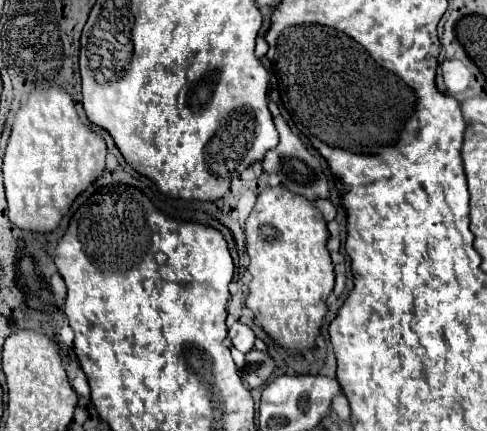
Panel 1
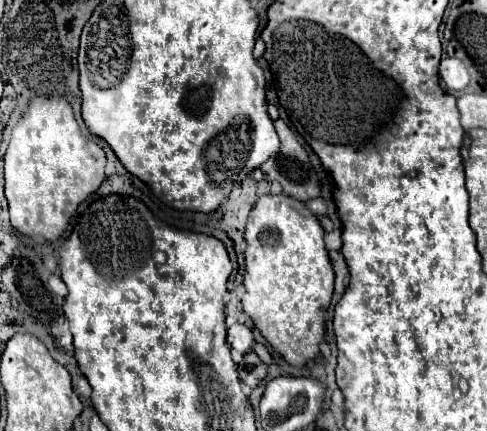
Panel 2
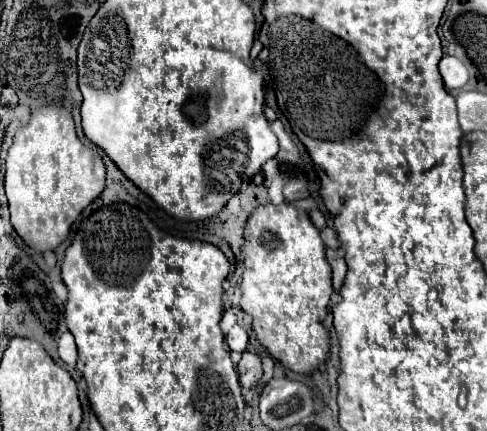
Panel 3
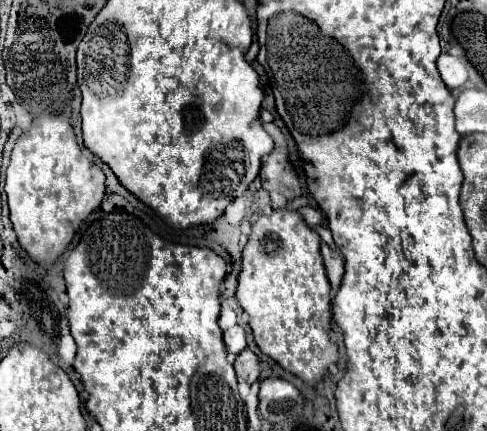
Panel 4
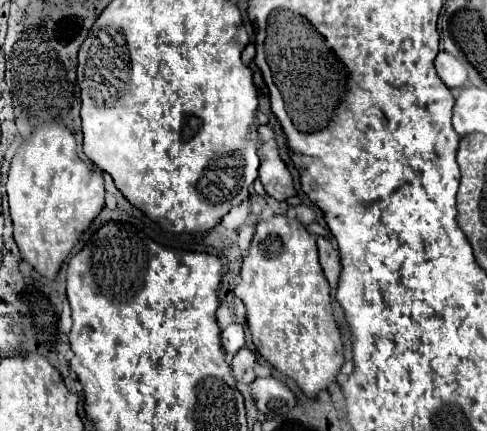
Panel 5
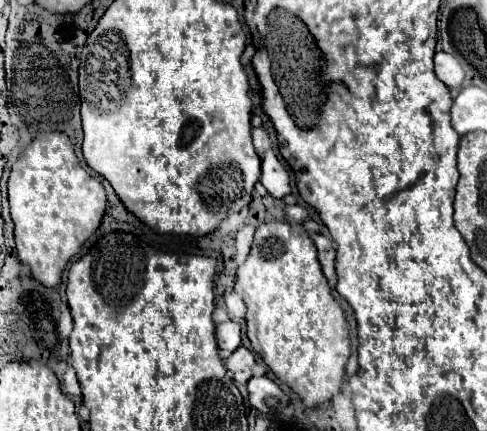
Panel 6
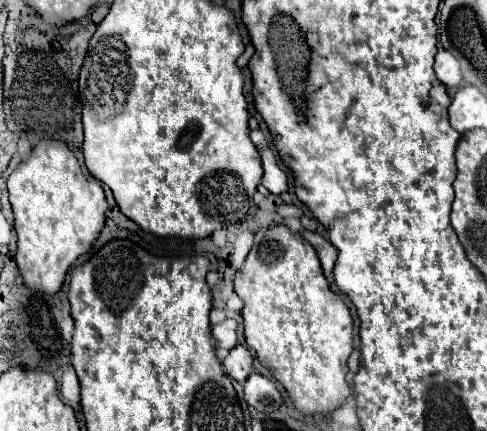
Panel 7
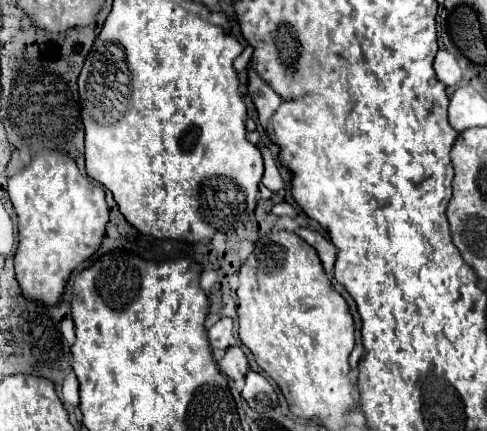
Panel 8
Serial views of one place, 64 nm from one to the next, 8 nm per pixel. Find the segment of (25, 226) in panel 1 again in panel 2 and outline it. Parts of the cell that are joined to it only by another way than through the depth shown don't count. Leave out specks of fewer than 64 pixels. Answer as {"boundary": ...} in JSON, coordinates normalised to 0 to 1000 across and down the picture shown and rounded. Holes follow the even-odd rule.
{"boundary":[[[70,223],[29,292],[8,357],[12,459],[25,524],[62,552],[86,548],[111,561],[127,548],[160,473],[197,445],[218,413],[214,385],[218,357],[209,339],[193,320],[168,316],[144,237],[131,223]]]}

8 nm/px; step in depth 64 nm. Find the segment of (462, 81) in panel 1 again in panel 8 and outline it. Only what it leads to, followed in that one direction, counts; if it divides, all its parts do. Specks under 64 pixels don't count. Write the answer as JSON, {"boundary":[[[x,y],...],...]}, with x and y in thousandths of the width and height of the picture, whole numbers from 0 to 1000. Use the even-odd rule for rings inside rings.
{"boundary":[[[903,116],[895,125],[895,139],[891,139],[891,162],[895,162],[895,176],[903,190],[912,190],[916,200],[936,200],[949,181],[949,167],[945,167],[945,153],[936,144],[936,135],[920,121],[920,116]]]}

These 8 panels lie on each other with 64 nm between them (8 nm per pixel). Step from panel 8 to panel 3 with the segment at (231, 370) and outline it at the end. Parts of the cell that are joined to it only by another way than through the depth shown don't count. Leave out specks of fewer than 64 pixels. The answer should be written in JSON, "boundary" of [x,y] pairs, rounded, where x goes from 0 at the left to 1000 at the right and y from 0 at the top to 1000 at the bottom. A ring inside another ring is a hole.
{"boundary":[[[505,812],[497,821],[497,835],[489,840],[489,868],[493,868],[493,891],[505,900],[522,900],[530,891],[530,882],[538,877],[538,840],[530,831],[530,821]]]}

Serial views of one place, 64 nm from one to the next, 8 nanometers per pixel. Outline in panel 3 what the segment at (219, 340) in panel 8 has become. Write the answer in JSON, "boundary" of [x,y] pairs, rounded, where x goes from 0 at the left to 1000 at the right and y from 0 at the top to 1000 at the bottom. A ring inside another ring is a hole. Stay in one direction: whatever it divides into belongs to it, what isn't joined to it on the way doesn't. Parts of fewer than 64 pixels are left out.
{"boundary":[[[476,756],[472,770],[464,775],[464,794],[472,803],[472,812],[485,812],[485,817],[501,817],[509,807],[509,770],[497,761],[497,756]]]}

